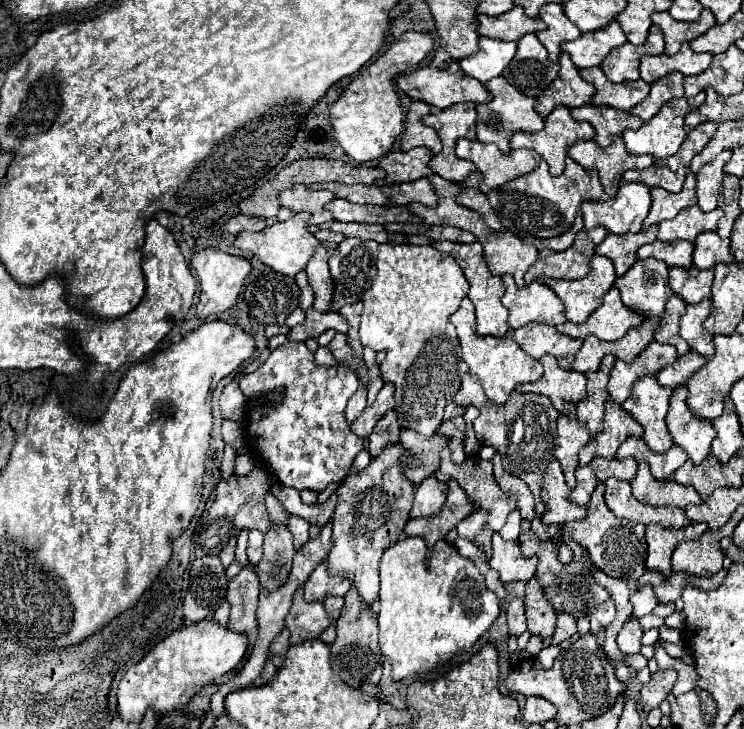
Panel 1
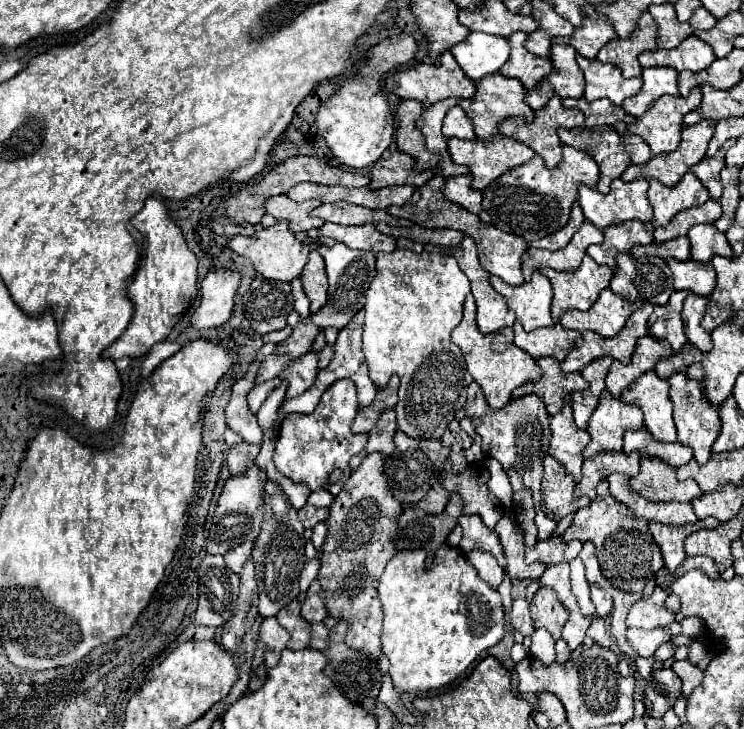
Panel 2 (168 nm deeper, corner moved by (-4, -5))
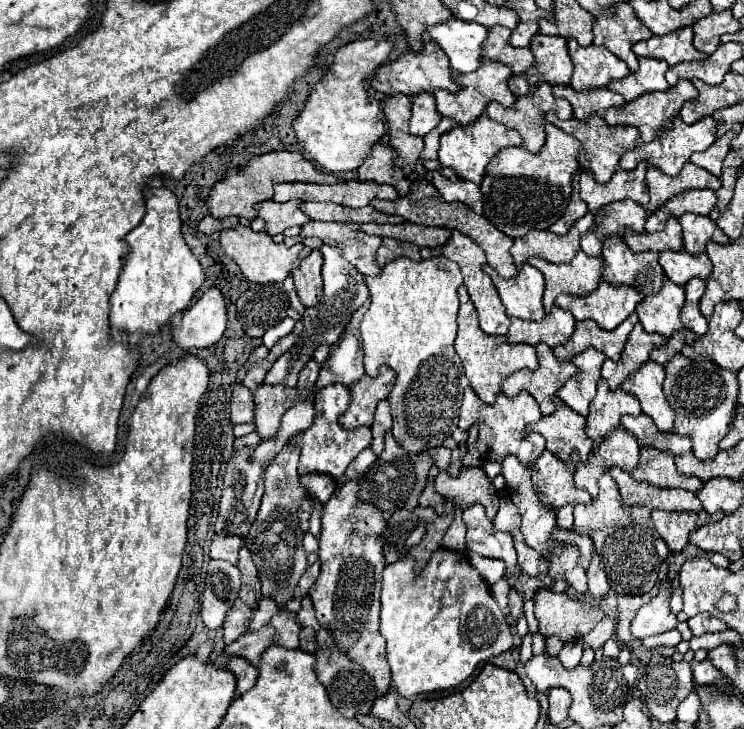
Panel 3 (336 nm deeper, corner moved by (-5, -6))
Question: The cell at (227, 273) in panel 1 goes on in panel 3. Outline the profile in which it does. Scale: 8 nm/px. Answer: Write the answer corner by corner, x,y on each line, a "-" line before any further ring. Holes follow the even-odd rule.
210,288
192,304
178,326
172,326
172,340
184,348
208,348
216,344
226,330
226,300
218,288

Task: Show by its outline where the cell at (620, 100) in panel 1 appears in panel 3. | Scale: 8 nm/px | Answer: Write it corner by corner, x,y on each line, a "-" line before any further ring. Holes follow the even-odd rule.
572,38
568,40
568,52
574,62
574,74
570,86
576,92
592,90
592,88
606,88
614,80
622,80
630,76
626,62
614,58
606,48
578,46

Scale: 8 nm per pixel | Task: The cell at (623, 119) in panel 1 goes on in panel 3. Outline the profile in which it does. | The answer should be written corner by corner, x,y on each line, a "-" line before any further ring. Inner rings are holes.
554,86
552,88
554,96
558,98
564,98
572,104
572,110
574,110
574,116
582,122
588,122
588,118
592,114
600,114
608,108
620,108
624,106
624,98
620,94
614,94
612,90
584,90
582,94
570,90
570,86

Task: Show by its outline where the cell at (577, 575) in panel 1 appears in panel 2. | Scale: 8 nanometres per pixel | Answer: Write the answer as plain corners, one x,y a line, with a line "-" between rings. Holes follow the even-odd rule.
551,537
547,541
537,541
535,547
527,547
525,559
527,559
527,563
541,561
545,565
569,562
577,557
581,547
583,547
581,541
565,543
561,537

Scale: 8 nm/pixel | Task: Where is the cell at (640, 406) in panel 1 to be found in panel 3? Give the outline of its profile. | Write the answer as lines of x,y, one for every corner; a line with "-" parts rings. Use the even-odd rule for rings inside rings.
646,362
640,370
636,370
626,382
620,386
624,392
634,394
640,400
642,412
648,414
660,432
674,430
674,410
670,408
664,390
664,368
656,362

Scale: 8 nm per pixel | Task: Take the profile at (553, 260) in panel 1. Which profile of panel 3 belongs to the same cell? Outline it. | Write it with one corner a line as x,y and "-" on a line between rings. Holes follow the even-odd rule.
588,212
584,218
580,218
564,236
554,236
548,230
530,230
526,238
516,238
512,246
514,264
520,270
522,264
532,258
544,258
552,264
564,264
574,258
574,254
580,250
580,238
592,230
594,216

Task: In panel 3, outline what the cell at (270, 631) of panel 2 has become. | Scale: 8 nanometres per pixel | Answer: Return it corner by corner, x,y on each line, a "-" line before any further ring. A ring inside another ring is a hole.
268,624
258,632
246,632
242,638
228,644
224,650
230,656
242,656
258,666
262,652
274,644
274,636
276,636
276,630

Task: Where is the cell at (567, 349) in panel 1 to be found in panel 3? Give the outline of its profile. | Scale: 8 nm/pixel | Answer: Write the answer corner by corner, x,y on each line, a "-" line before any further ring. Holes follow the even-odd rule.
554,306
552,314
546,316
542,322
526,322
520,318
512,318
506,340
510,344
530,344
530,346
544,342
550,348
556,348
572,338
574,326
576,326
574,316

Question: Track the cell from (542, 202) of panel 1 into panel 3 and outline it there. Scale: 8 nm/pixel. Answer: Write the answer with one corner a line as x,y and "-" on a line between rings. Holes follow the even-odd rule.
544,122
544,130
546,144
540,154
530,154
526,148
512,146
502,150
486,168
486,178
480,186
484,196
484,216
500,232
512,238
522,238
532,228
550,228
564,216
564,210
570,204
572,176
580,170
578,156
582,152
582,144
554,124

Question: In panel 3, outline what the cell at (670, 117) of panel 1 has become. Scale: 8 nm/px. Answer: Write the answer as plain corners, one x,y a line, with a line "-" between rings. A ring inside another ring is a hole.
678,80
676,86
672,86
670,90
664,90
664,92
654,92
654,94
644,94
642,98
636,98
634,102
628,102
626,106
618,108
618,110
608,110
604,120
610,124
610,126
616,126
616,124
622,124
622,126
636,126
640,130
640,136
644,142
652,142
660,136
660,132
664,130
670,130
674,118
678,118
682,106
690,100
696,98
696,88
692,86
690,80

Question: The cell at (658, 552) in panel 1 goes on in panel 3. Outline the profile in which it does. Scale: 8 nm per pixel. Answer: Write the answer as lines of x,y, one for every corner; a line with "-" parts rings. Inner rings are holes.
652,510
652,522
658,530
658,534
666,540
672,554
678,554
688,544
688,534
704,524
720,522
724,514
718,510
714,514
706,514
704,510
698,514
690,512
662,512

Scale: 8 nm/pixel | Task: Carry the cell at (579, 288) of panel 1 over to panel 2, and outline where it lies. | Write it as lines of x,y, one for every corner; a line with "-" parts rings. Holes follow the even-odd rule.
589,255
583,257
583,263
573,273
563,273
555,269
539,269
545,273
553,287
551,317
557,321
563,311
579,309
587,311
599,297
603,289
609,287
613,269
607,265
597,265

